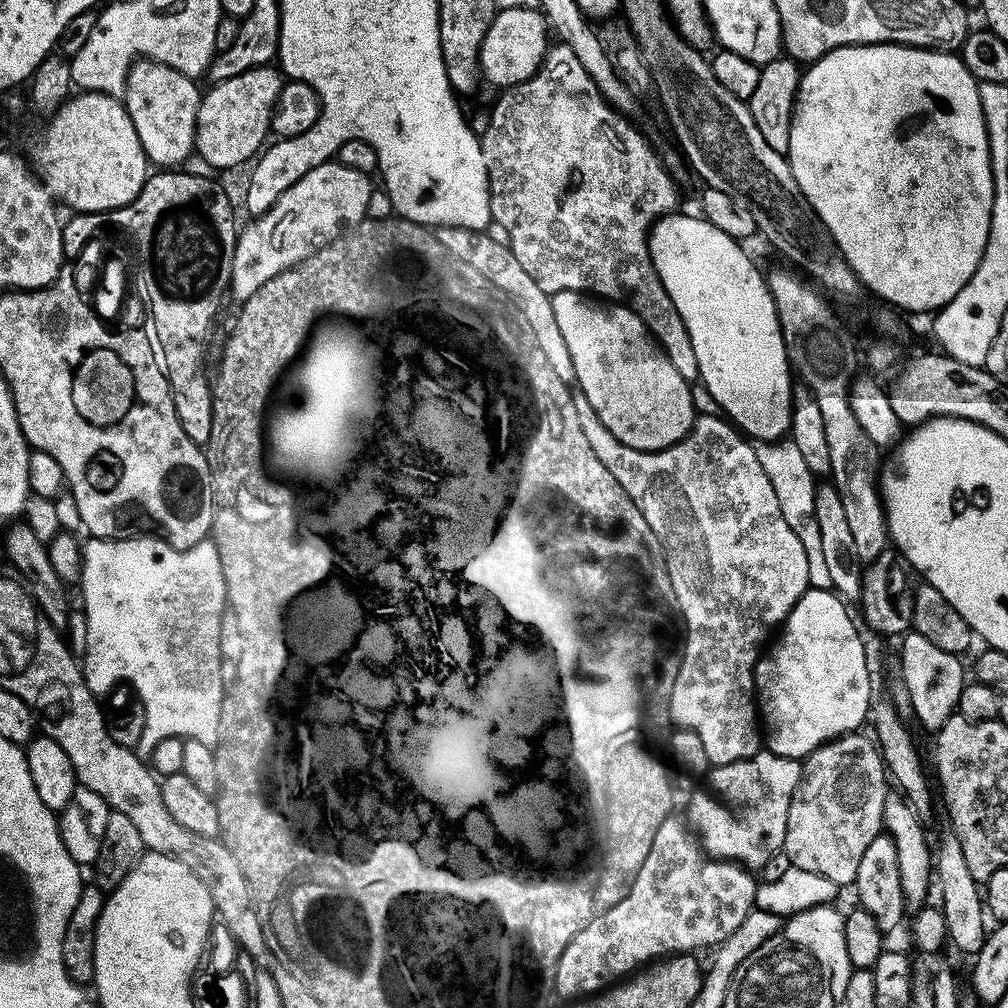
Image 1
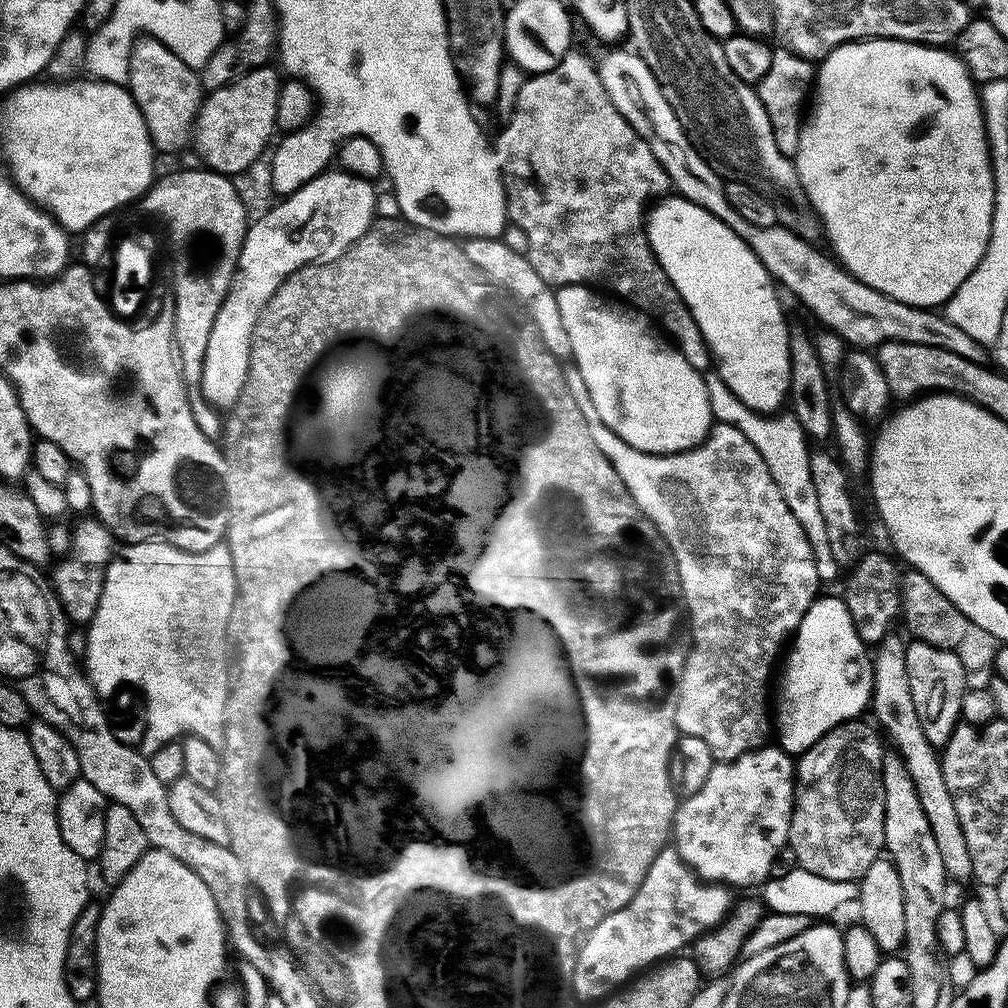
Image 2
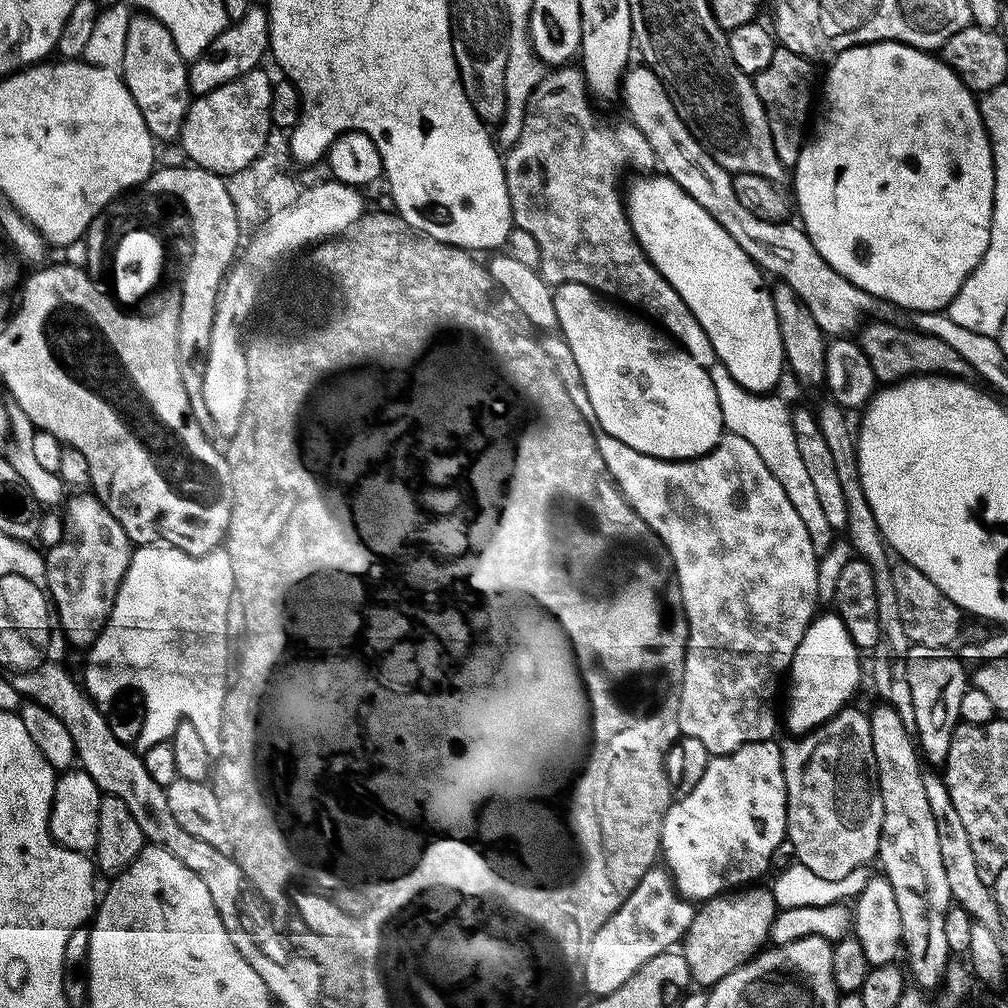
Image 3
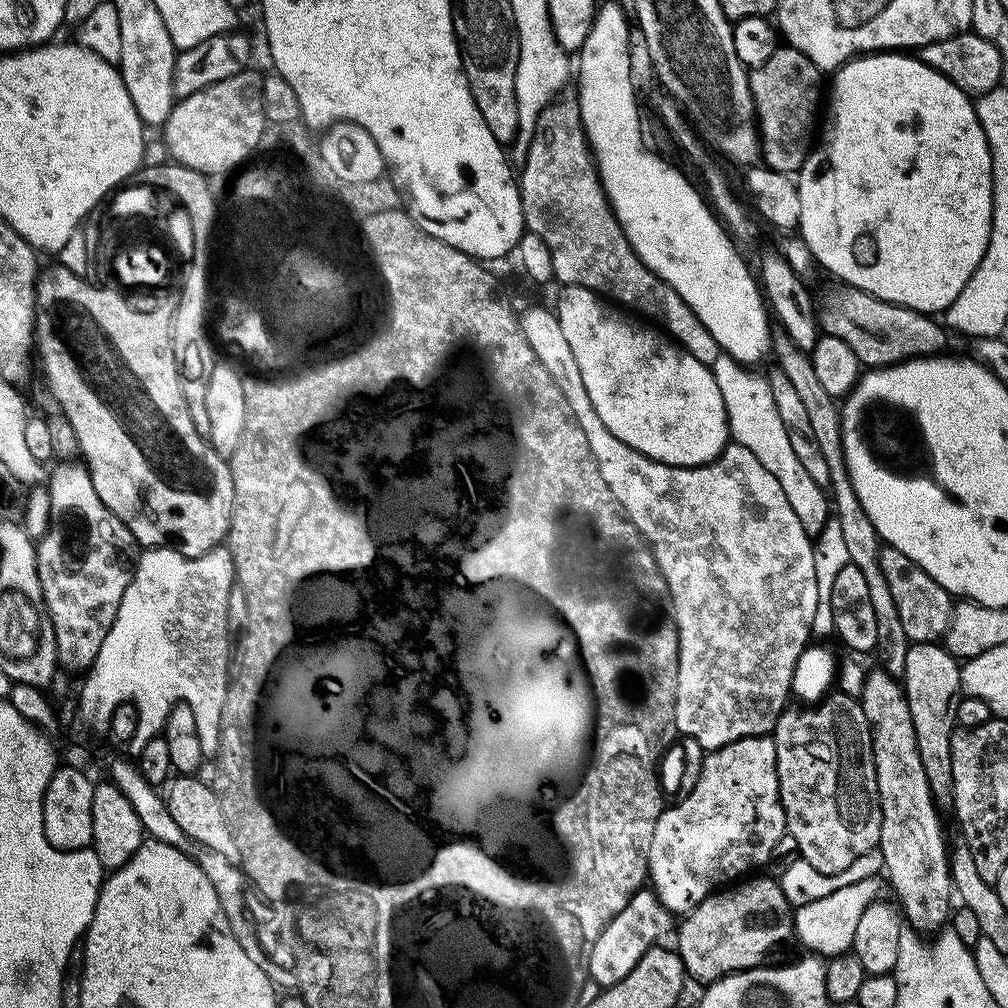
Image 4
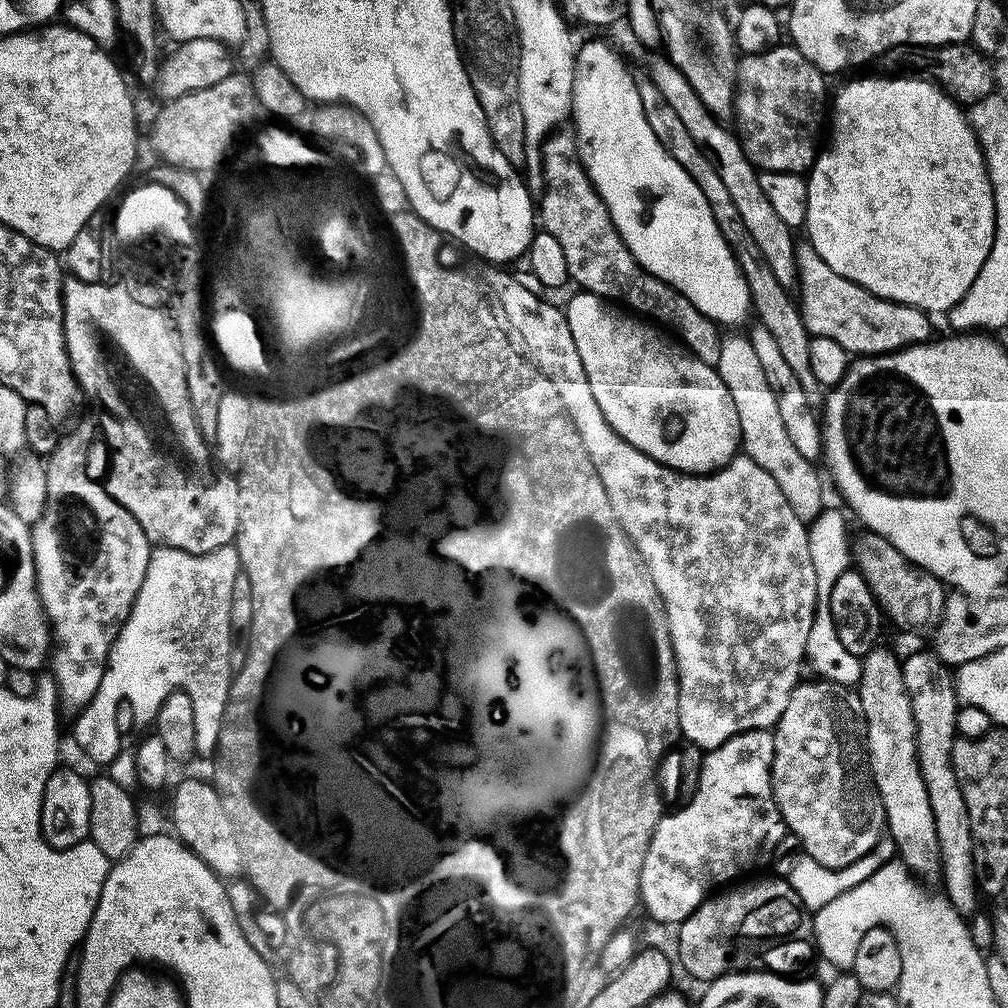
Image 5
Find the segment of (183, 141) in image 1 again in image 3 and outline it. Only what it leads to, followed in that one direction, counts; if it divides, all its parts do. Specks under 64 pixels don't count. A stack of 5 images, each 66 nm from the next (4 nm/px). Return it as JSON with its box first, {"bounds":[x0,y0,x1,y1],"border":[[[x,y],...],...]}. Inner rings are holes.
{"bounds":[120,12,192,141],"border":[[[145,12],[131,15],[120,72],[135,104],[142,111],[147,129],[159,141],[173,141],[179,137],[180,128],[192,100],[187,65],[187,61],[179,54],[174,44],[173,36],[160,20]]]}

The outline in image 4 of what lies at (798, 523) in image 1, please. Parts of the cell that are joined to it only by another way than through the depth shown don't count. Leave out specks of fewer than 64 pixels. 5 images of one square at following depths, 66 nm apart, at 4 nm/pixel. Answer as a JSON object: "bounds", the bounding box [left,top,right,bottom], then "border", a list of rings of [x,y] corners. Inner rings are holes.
{"bounds":[710,358,849,638],"border":[[[731,358],[715,360],[710,367],[718,382],[718,390],[722,390],[731,439],[746,446],[746,450],[750,450],[750,454],[754,454],[754,458],[758,458],[758,462],[762,462],[762,466],[766,466],[766,470],[778,478],[778,486],[782,486],[794,514],[798,514],[798,522],[802,522],[808,536],[815,538],[814,578],[818,578],[818,610],[814,610],[812,634],[816,638],[831,637],[834,614],[830,610],[830,590],[834,590],[834,578],[838,578],[838,570],[849,564],[842,526],[836,519],[830,519],[829,497],[814,482],[814,478],[806,474],[802,462],[798,462],[795,457],[790,447],[790,434],[786,434],[786,426],[782,426],[782,417],[778,414],[778,406],[774,404],[774,394],[770,394],[767,379]]]}

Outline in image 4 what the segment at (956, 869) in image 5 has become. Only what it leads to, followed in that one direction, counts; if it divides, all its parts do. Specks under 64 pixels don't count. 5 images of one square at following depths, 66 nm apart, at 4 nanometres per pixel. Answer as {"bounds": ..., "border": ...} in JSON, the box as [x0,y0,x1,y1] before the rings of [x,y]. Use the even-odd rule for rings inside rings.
{"bounds":[902,642,962,798],"border":[[[936,642],[913,643],[906,654],[906,670],[902,677],[904,697],[908,699],[910,718],[914,722],[922,770],[926,770],[926,782],[930,782],[930,790],[936,798],[948,798],[952,794],[950,742],[953,729],[957,727],[956,711],[962,699],[960,669],[956,657]]]}

